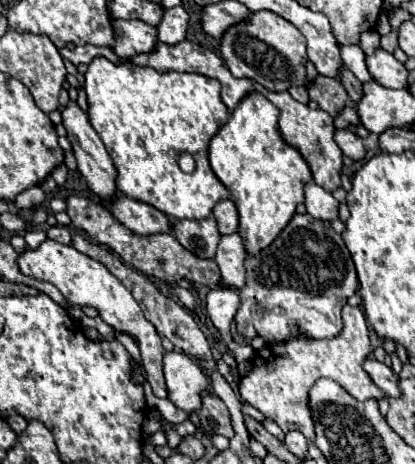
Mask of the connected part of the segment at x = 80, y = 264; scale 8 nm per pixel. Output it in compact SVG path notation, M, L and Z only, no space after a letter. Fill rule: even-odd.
M44 240L36 250L26 250L24 254L20 254L18 266L24 276L32 276L36 280L46 280L46 282L54 284L72 306L92 306L98 310L100 318L108 326L112 326L116 332L130 334L140 348L142 366L144 366L152 392L158 398L166 398L166 384L164 384L164 372L162 372L162 356L164 356L162 340L160 340L154 324L144 318L144 314L142 314L138 302L132 298L132 294L120 284L120 280L116 280L104 268L104 264L80 254L72 246L64 246L54 240Z

